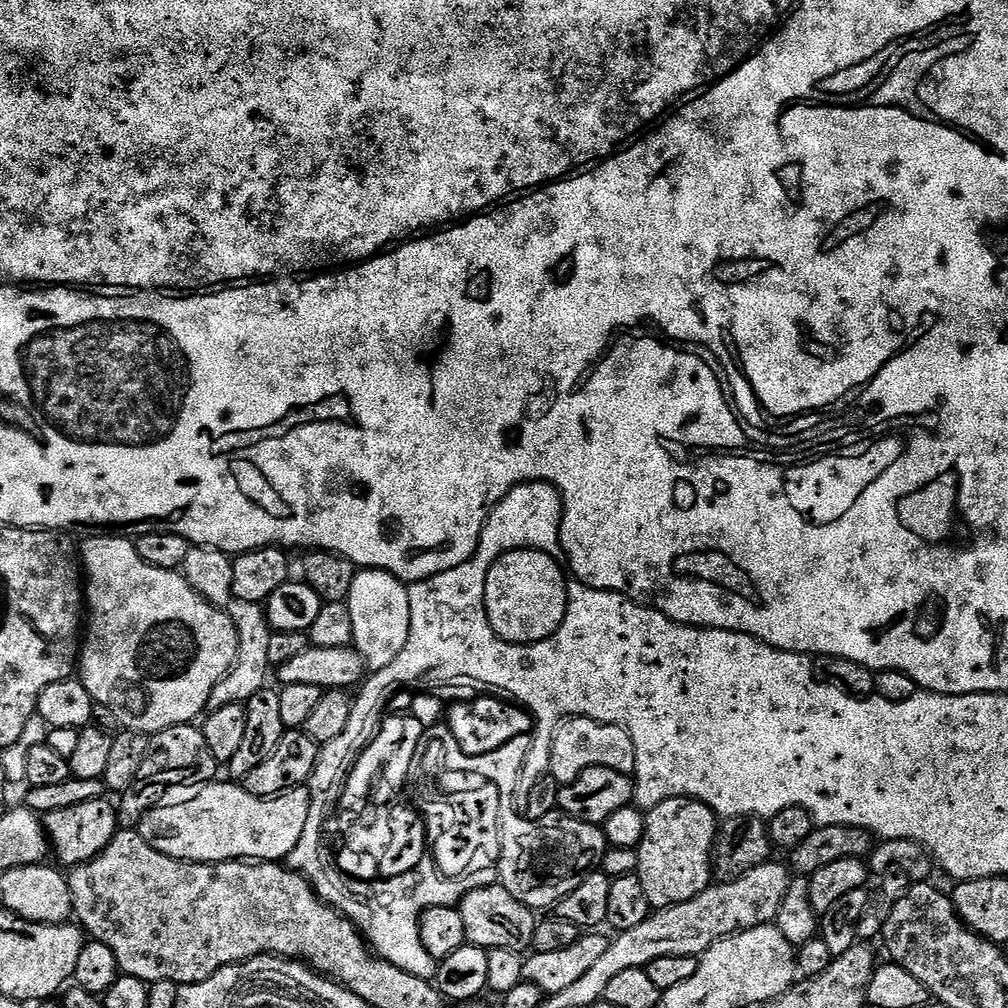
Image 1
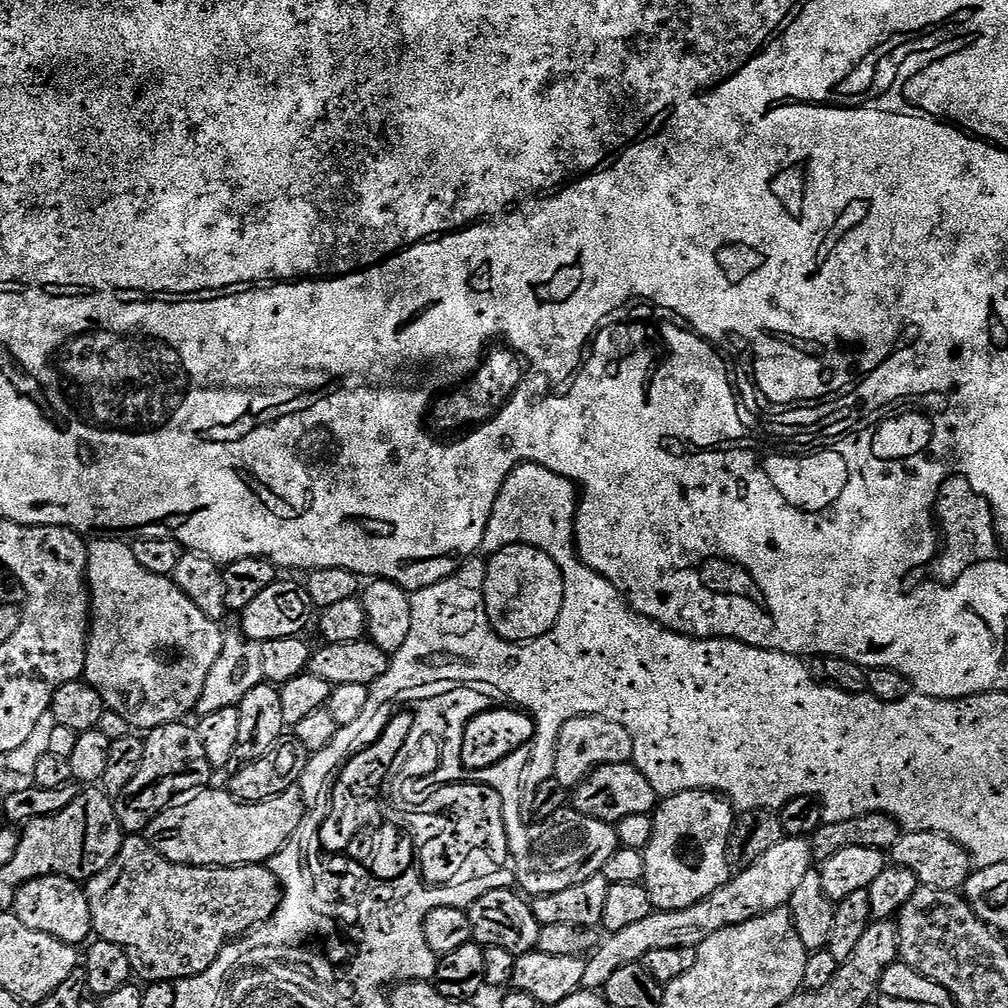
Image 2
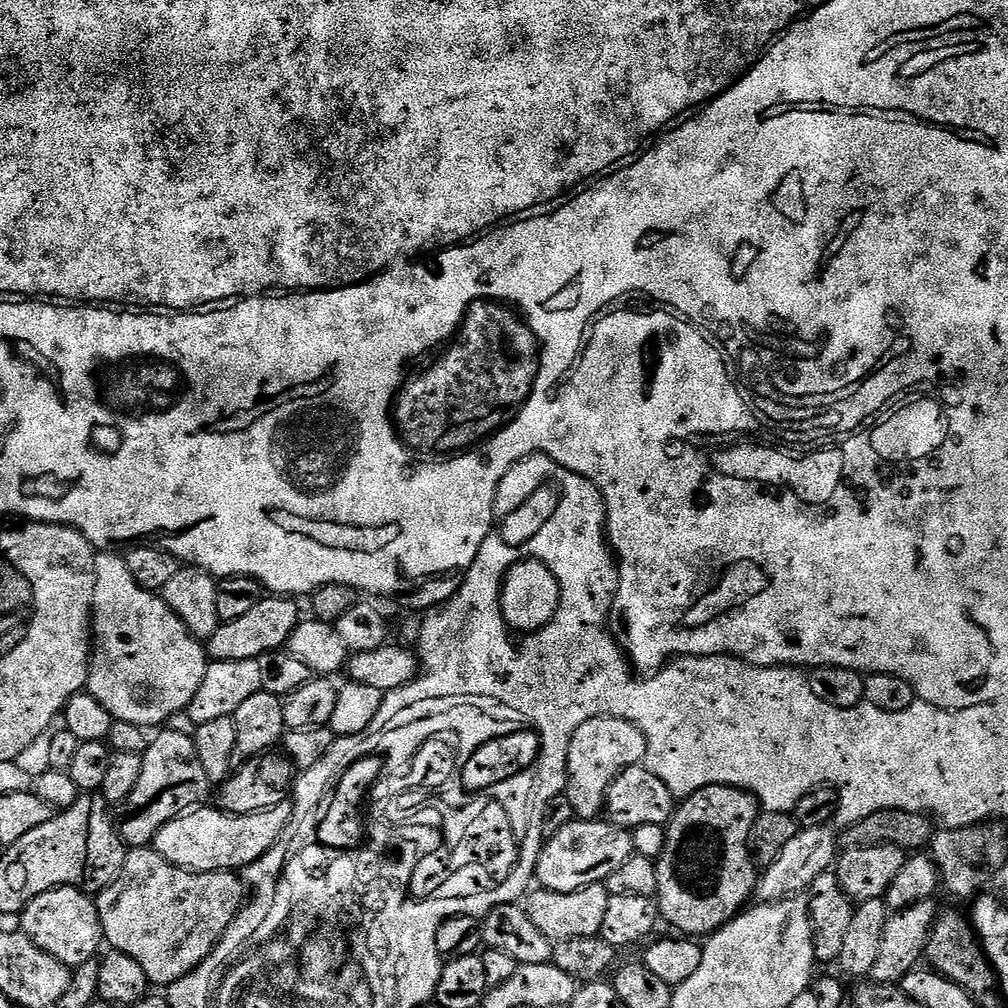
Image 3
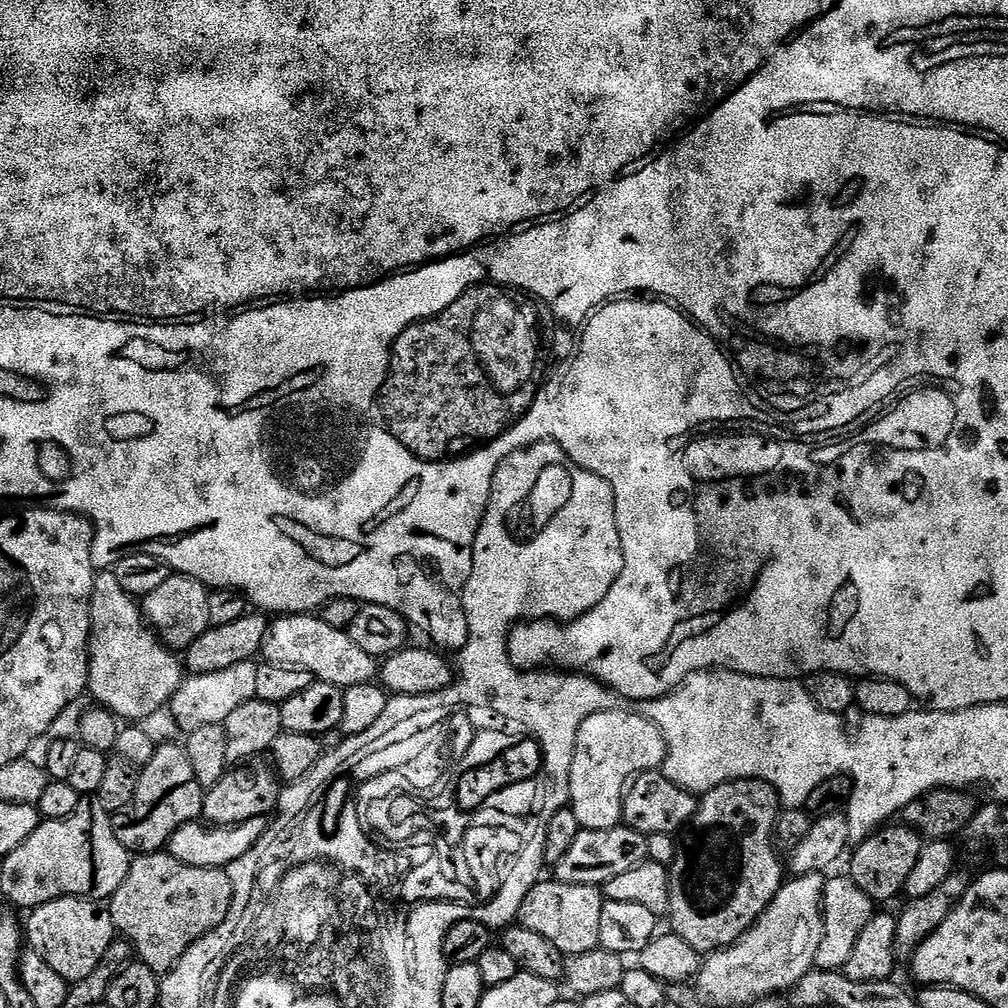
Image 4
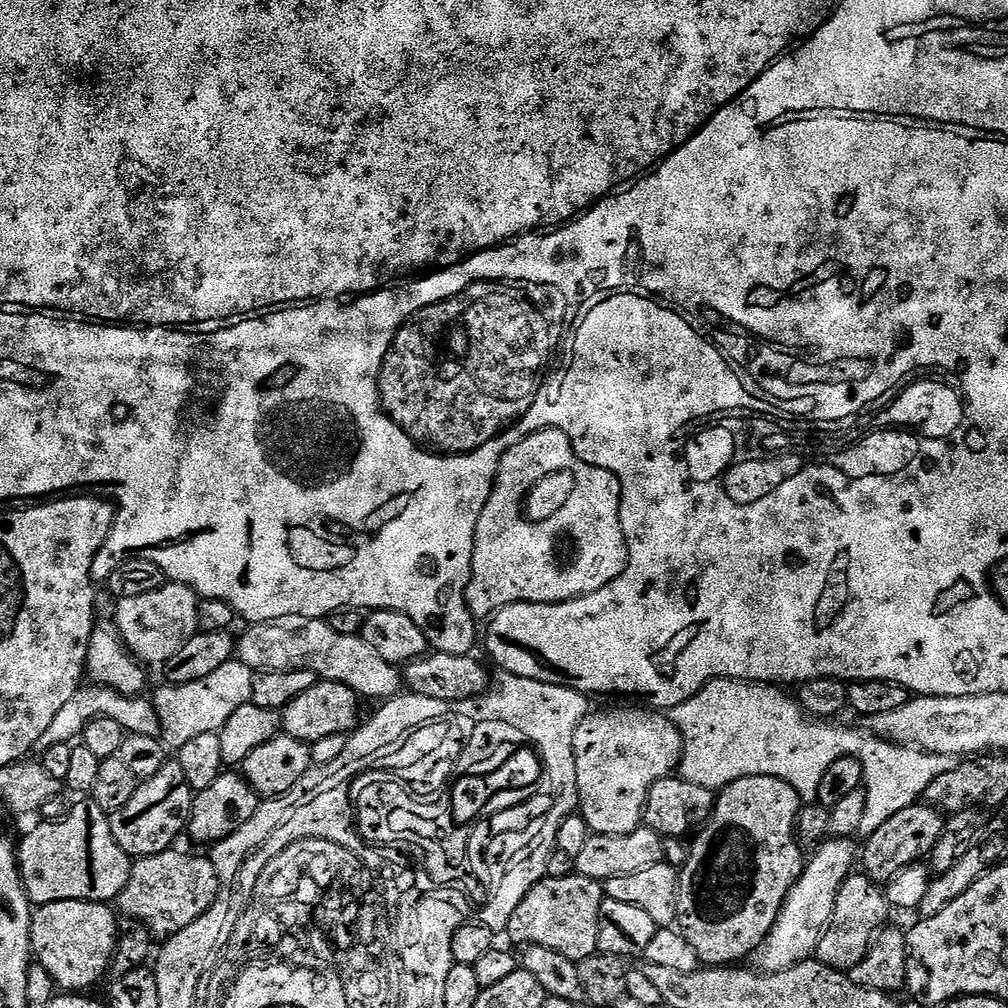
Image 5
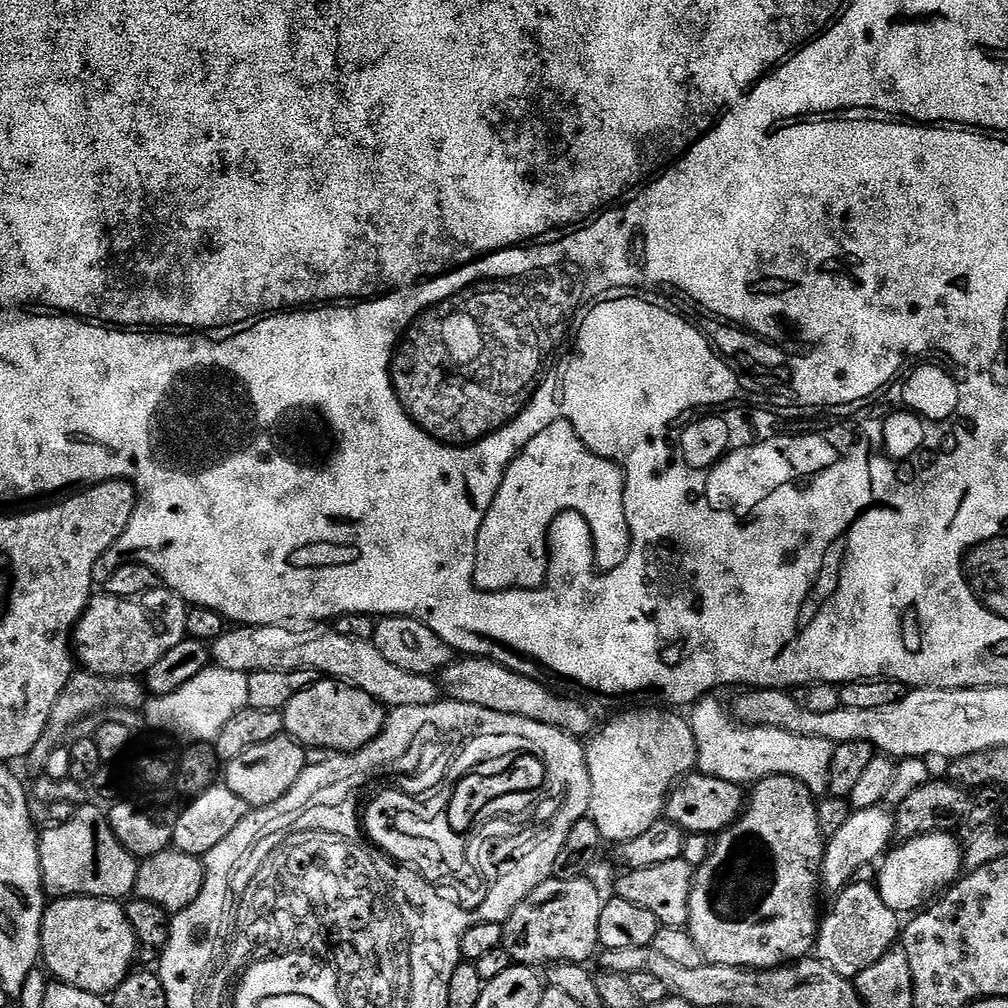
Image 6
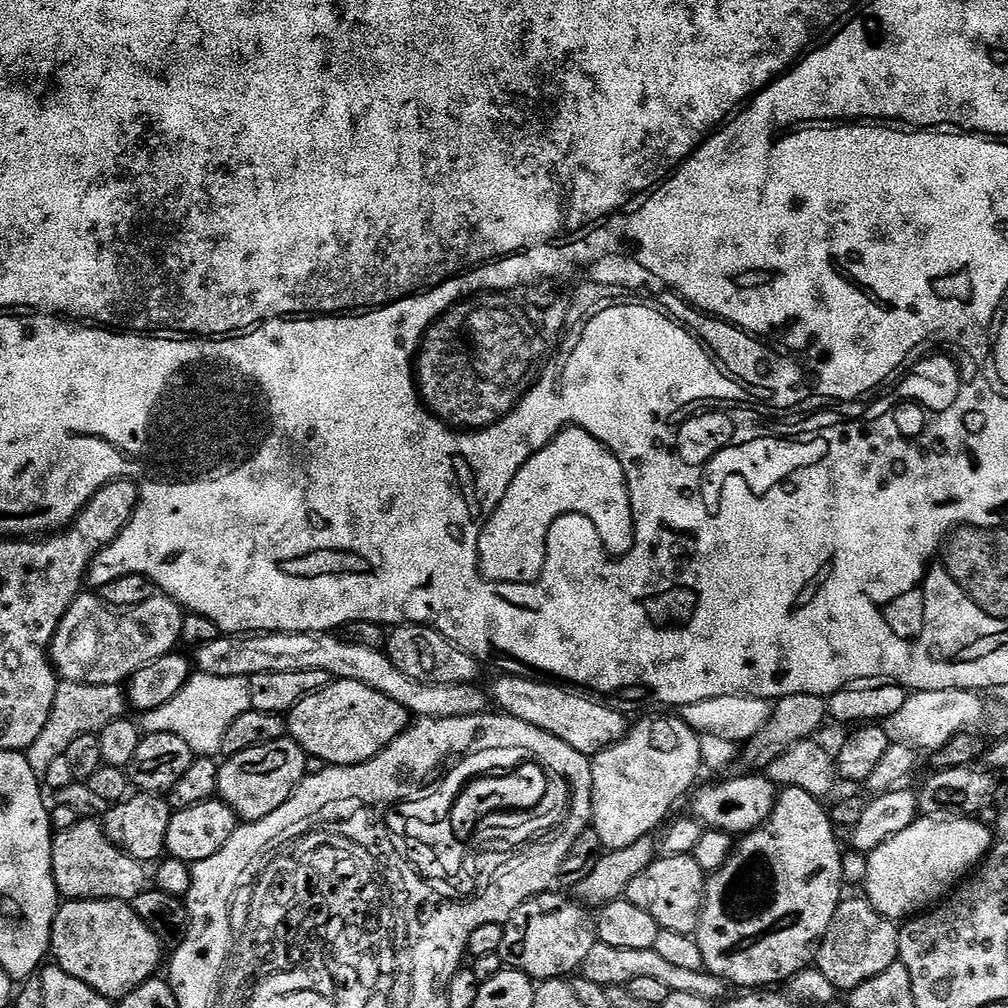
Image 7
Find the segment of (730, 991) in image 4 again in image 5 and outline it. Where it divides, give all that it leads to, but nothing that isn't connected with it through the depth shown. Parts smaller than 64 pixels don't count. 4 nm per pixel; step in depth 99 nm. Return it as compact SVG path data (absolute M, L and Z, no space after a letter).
M829 838L811 853L798 882L788 891L782 910L770 934L754 953L755 967L765 972L786 970L803 960L813 959L822 934L828 929L838 898L838 890L853 875L858 864L858 848L848 838Z

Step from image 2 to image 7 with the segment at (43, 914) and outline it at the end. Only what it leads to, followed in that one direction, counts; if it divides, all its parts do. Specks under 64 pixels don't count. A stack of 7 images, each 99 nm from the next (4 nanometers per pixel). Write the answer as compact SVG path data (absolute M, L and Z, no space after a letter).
M64 900L60 905L60 909L56 912L54 918L54 926L52 927L52 947L50 956L55 967L66 970L74 978L78 978L78 982L86 982L86 986L90 986L94 990L98 990L98 994L102 994L107 1000L119 1002L123 1000L126 994L130 994L138 986L142 986L147 980L153 979L157 975L156 972L161 971L162 960L160 964L160 944L162 945L161 937L157 936L154 929L146 922L142 922L142 918L138 918L138 914L134 914L131 903L127 900Z

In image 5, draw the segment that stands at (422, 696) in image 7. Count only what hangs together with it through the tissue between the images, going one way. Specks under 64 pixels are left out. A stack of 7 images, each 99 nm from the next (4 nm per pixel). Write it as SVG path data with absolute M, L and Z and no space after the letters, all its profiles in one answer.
M327 619L310 620L301 623L300 628L287 628L289 625L284 622L269 622L266 624L248 624L245 632L236 640L235 659L241 660L246 666L250 666L253 673L257 672L289 672L290 670L306 670L316 673L320 680L333 680L339 684L350 686L357 696L383 702L391 700L402 688L402 672L397 665L386 662L378 650L373 650L361 636L350 634L338 634L328 625Z

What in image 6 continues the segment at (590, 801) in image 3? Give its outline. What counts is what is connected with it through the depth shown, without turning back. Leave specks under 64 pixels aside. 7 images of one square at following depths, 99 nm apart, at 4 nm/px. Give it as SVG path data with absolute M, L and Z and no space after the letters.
M656 708L624 712L587 741L592 783L588 816L609 845L619 846L638 838L638 834L646 834L665 815L668 793L696 768L696 739L691 723L675 716L675 711L664 711L668 712Z

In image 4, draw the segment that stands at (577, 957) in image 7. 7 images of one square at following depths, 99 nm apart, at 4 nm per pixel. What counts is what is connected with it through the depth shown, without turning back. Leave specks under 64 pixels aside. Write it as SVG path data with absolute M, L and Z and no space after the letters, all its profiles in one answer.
M555 878L541 879L520 903L519 927L550 938L565 956L584 954L600 947L604 893L594 884L563 884Z

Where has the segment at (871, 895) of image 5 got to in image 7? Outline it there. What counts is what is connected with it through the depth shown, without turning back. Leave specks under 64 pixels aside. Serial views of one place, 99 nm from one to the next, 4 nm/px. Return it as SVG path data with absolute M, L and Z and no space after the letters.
M866 898L848 899L841 899L834 922L830 922L830 930L826 930L814 961L815 967L844 994L862 986L862 982L870 982L870 978L882 974L882 970L890 970L890 966L897 964L900 958L900 928L897 921L878 914Z

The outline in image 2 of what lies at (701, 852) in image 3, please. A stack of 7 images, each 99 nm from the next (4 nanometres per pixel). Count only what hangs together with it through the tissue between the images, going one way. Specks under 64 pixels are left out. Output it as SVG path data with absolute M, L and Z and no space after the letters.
M686 790L663 797L652 816L652 837L642 849L646 862L643 886L658 912L686 910L710 898L734 875L728 863L728 833L738 812L731 800L719 792Z

